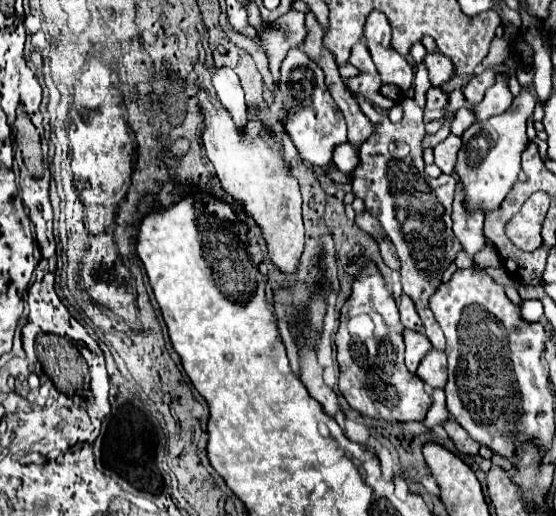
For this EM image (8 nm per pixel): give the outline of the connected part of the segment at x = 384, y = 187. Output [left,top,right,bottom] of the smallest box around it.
[351,93,463,351]

